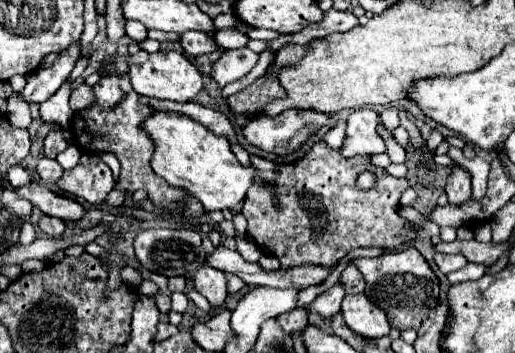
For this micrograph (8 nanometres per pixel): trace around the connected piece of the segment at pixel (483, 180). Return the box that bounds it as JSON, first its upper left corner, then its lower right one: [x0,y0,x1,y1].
[449,146,489,199]

